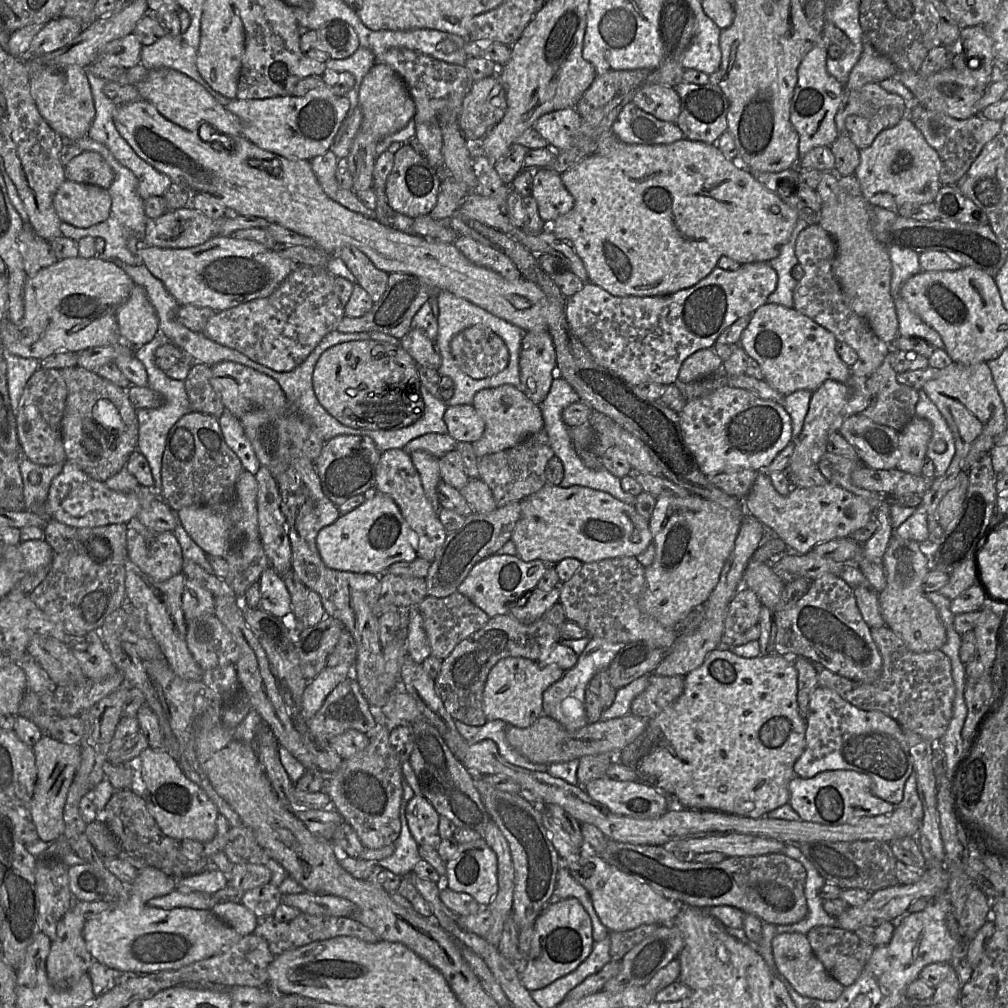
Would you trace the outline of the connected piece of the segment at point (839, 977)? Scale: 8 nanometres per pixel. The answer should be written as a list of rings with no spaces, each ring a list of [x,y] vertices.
[[[816,926],[806,936],[827,972],[844,987],[857,980],[875,950],[855,932],[840,927]]]

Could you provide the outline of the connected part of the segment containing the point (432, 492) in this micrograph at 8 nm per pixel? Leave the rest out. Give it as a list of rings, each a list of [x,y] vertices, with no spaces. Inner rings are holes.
[[[413,451],[410,457],[420,475],[425,495],[433,508],[439,511],[442,508],[437,493],[437,486],[441,481],[439,459],[426,451]]]

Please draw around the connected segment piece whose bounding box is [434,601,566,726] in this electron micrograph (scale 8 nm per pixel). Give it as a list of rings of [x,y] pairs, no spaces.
[[[557,602],[536,621],[523,624],[510,614],[491,617],[488,622],[468,638],[462,640],[451,654],[442,660],[441,670],[435,682],[435,688],[445,709],[454,720],[460,720],[473,726],[482,726],[488,719],[483,710],[483,691],[488,675],[494,665],[502,658],[513,656],[523,657],[533,661],[544,658],[560,641],[560,628],[566,621],[565,611],[561,602]]]

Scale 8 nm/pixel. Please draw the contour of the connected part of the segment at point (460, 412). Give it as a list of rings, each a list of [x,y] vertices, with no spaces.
[[[448,405],[444,413],[448,434],[457,442],[477,442],[484,434],[485,421],[473,405]]]

